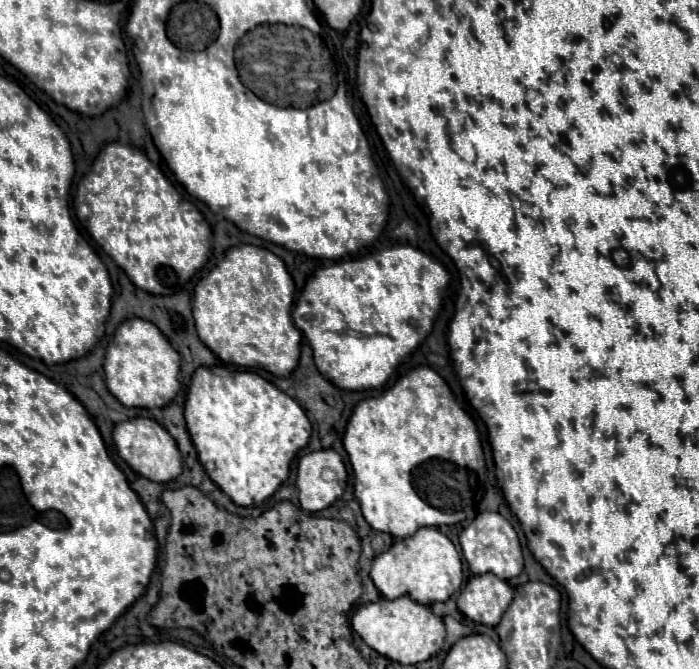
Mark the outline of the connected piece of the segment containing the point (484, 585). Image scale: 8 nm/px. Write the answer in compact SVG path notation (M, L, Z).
M492 572L472 576L466 588L458 596L458 608L474 622L496 626L512 602L514 590L506 580L500 580Z

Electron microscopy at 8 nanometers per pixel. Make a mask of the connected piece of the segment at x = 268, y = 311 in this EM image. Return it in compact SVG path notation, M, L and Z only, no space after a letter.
M242 244L226 252L224 260L198 282L192 314L200 340L220 360L260 368L274 376L288 376L300 358L302 334L292 322L294 282L284 262L266 248Z

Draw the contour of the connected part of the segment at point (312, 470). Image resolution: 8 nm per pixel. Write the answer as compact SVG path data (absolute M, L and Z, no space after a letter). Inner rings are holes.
M318 450L298 462L298 494L300 506L308 512L318 512L342 496L346 484L346 468L338 452Z

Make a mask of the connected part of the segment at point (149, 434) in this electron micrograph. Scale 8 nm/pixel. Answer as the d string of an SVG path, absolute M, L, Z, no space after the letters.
M132 418L118 422L114 426L114 444L118 448L120 458L138 474L146 476L152 482L170 482L182 472L182 456L174 442L174 438L150 418Z

